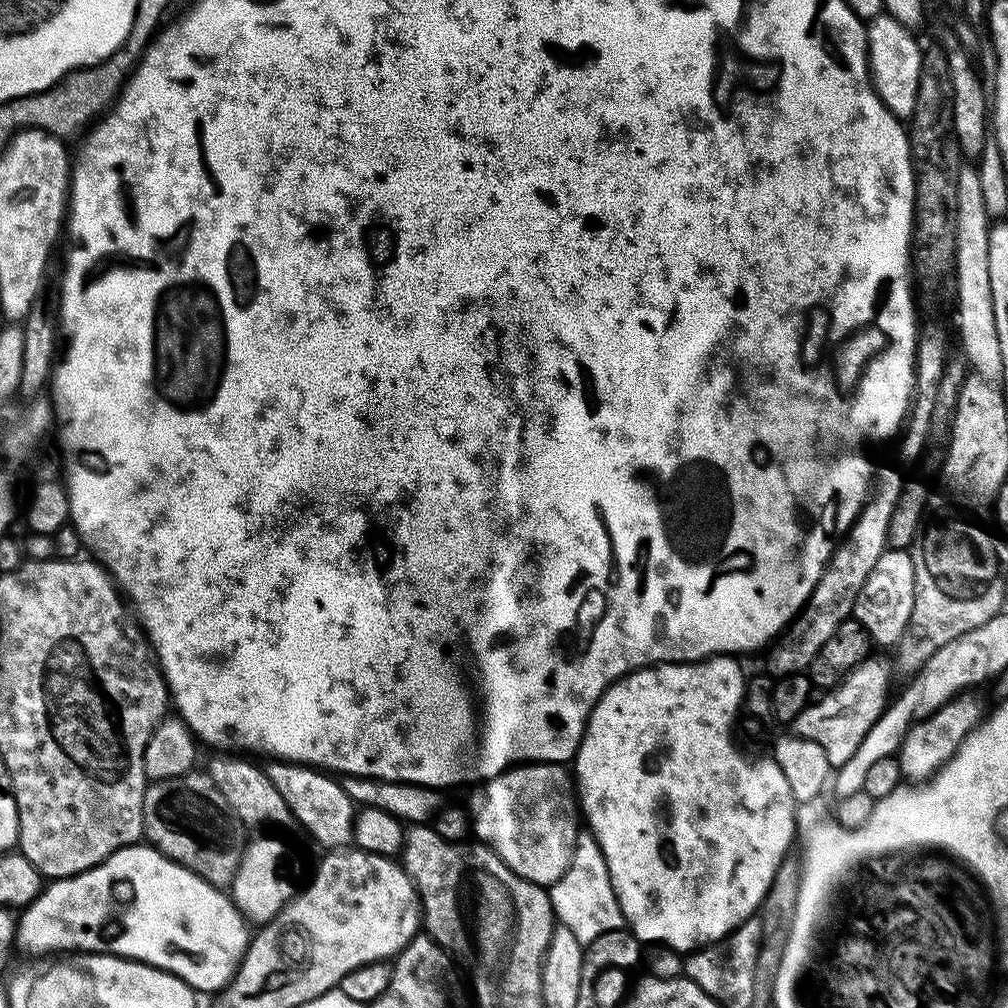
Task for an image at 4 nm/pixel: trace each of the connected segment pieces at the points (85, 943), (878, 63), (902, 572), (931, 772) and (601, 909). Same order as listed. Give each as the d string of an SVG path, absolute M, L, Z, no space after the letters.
M147 843L131 844L129 848L119 848L110 858L103 860L98 866L86 870L82 874L67 876L61 880L53 880L45 883L40 892L34 897L31 904L27 905L22 912L22 944L29 952L29 957L44 958L49 954L75 954L78 952L99 952L110 956L122 956L126 960L139 960L142 964L148 964L151 968L161 968L164 972L174 974L179 980L186 981L197 993L215 992L223 990L236 976L236 971L240 968L240 963L244 957L244 951L248 948L250 931L248 924L244 921L244 916L240 913L241 905L233 900L225 889L215 888L210 882L198 878L190 870L186 870L178 862L166 858Z
M886 11L867 20L864 33L868 43L868 74L872 78L872 89L890 114L899 117L902 122L911 121L914 102L918 102L918 78L922 74L924 57L922 44Z
M889 548L878 558L866 586L858 590L852 616L868 631L869 641L873 645L888 644L895 646L902 638L914 610L914 562L909 551Z
M961 694L949 700L934 714L920 720L900 743L898 759L900 775L908 782L928 782L947 764L949 758L960 748L960 743L985 719L986 708L976 694Z
M581 830L576 836L576 845L570 866L558 882L550 885L552 909L556 911L557 921L571 930L578 942L587 945L594 942L602 934L615 928L625 927L624 915L620 909L618 898L614 894L614 886L610 882L610 870L606 866L606 858L591 832Z

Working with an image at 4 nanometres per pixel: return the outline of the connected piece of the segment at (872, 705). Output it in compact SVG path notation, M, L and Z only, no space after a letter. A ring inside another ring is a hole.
M875 658L863 660L841 684L825 691L821 696L824 697L820 701L817 699L811 706L804 708L802 714L798 714L798 718L792 720L790 728L795 735L806 738L810 742L818 742L818 746L822 746L822 750L826 750L829 765L833 769L838 769L846 762L850 762L854 750L858 746L862 746L862 738L868 733L870 726L874 726L874 722L884 713L885 707L889 703L888 668L882 661L875 660Z

